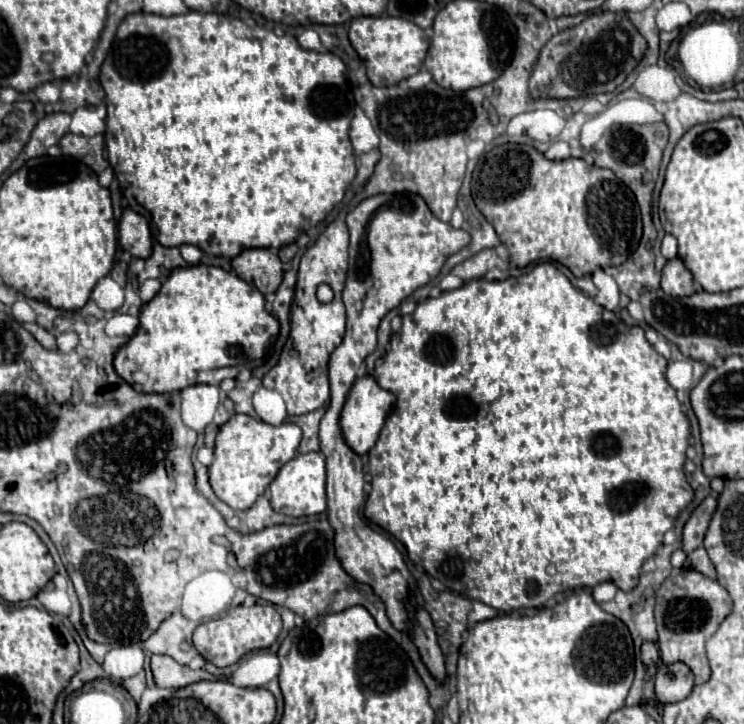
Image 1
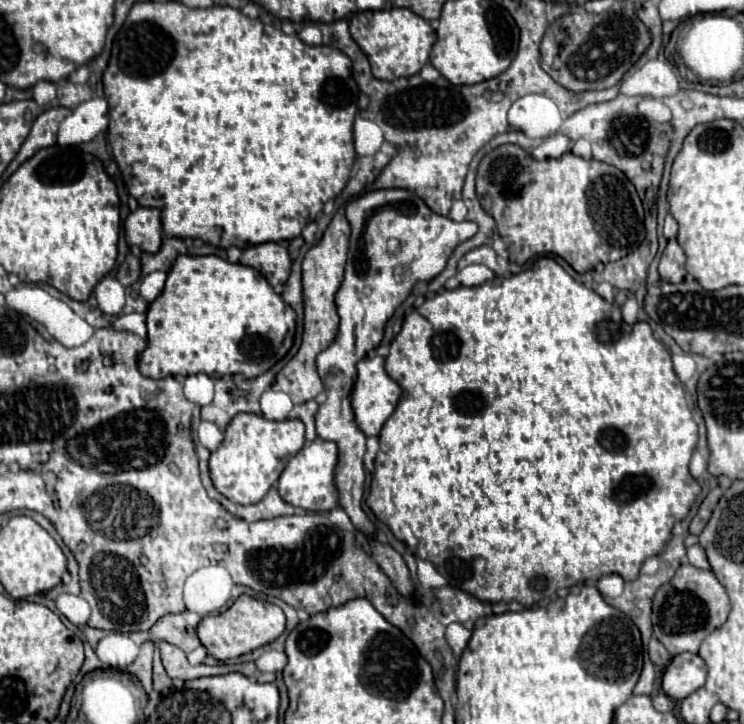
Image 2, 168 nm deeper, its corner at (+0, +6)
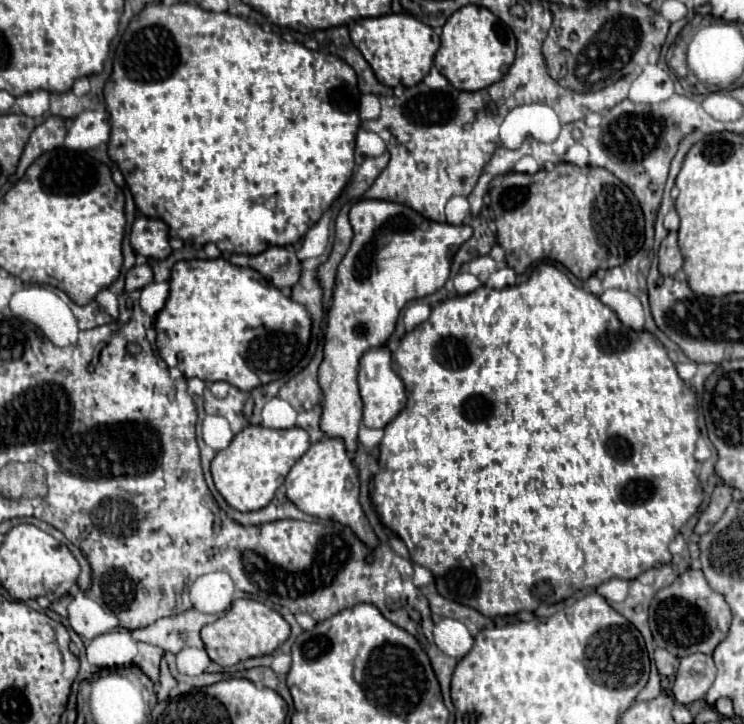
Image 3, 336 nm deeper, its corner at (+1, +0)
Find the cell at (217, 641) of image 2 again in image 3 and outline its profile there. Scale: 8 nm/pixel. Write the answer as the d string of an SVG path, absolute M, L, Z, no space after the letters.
M251 598L235 600L231 604L229 612L225 612L219 620L203 626L203 630L201 630L201 640L205 642L205 652L219 666L233 666L247 658L271 654L287 638L289 638L289 624L285 622L285 618L277 610L267 608L265 604L255 602Z

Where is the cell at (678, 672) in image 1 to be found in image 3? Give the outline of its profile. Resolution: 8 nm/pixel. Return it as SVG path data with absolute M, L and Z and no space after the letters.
M691 654L681 658L673 682L673 698L679 704L693 704L705 696L715 680L715 664L707 654Z

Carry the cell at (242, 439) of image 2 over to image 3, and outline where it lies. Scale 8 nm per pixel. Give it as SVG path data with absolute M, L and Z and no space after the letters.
M245 426L233 436L231 444L219 450L211 462L213 482L227 504L239 512L261 510L271 502L277 488L283 484L291 466L307 452L309 434L303 428L271 430L265 426Z

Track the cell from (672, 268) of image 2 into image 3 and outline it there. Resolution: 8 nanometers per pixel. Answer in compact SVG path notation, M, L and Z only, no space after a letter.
M669 232L659 246L659 272L663 276L675 276L683 266L683 254L677 246L677 234Z

